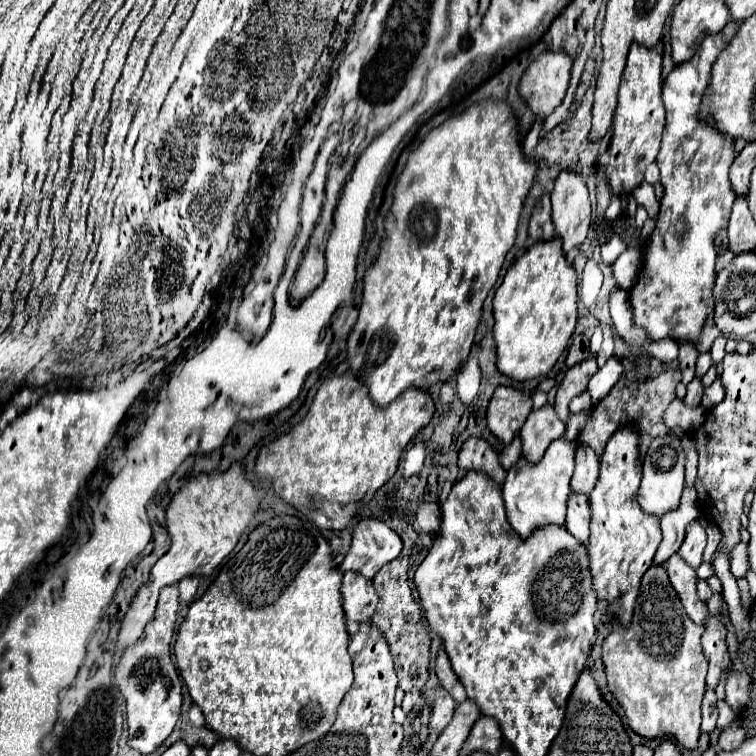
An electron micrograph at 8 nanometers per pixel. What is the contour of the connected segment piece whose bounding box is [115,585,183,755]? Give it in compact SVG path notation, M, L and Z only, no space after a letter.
M171 585L161 591L155 619L145 627L145 633L139 641L125 649L117 669L115 683L127 703L127 733L129 745L143 755L153 753L173 731L183 705L183 687L177 673L177 667L171 659L171 641L175 633L175 615L179 607L177 585Z

